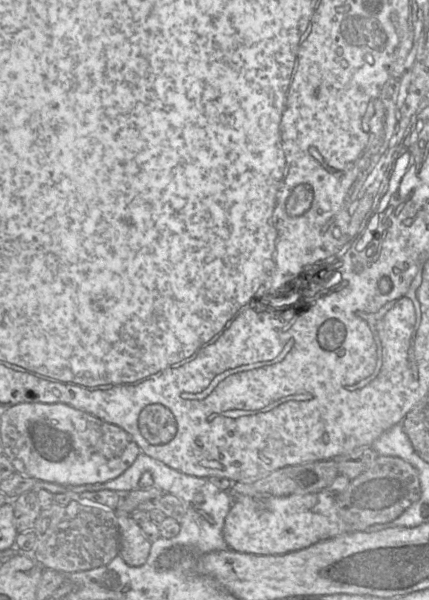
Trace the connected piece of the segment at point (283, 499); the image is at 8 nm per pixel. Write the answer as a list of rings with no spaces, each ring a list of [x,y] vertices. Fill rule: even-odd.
[[[321,490],[287,496],[236,496],[224,521],[223,538],[235,552],[283,555],[347,533],[335,495]]]

